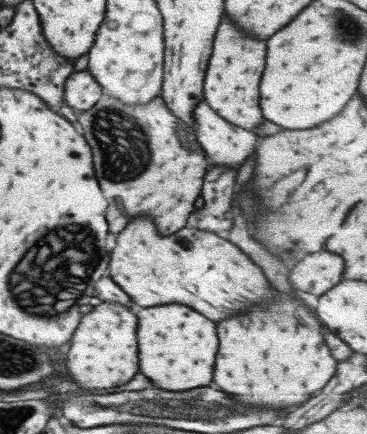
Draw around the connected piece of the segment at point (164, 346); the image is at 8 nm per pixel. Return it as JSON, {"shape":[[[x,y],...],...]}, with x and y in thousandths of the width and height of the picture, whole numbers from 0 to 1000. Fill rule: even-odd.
{"shape":[[[499,700],[384,707],[368,714],[368,733],[376,853],[411,876],[417,892],[485,906],[575,887],[594,804],[586,747]]]}

